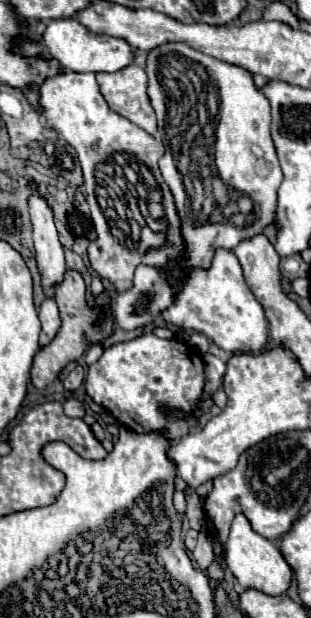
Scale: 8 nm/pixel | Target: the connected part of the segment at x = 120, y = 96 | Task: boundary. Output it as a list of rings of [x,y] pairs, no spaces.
[[[128,64],[118,72],[98,72],[100,92],[116,114],[122,114],[148,134],[156,134],[156,114],[146,92],[148,76],[144,68]]]

